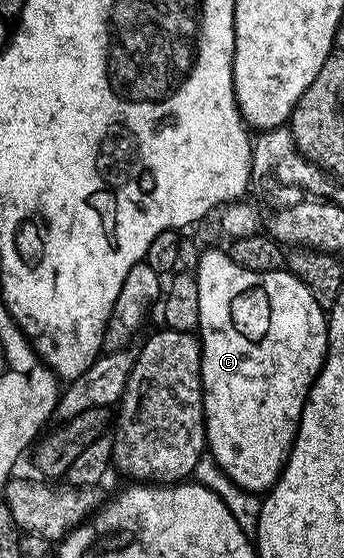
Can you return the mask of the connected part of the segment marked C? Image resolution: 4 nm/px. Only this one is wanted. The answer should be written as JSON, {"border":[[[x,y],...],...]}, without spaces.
{"border":[[[205,249],[199,255],[195,275],[206,450],[234,484],[244,490],[267,492],[288,463],[308,393],[328,355],[326,312],[310,296],[310,288],[287,269],[265,274],[250,272],[234,264],[223,249]]]}

